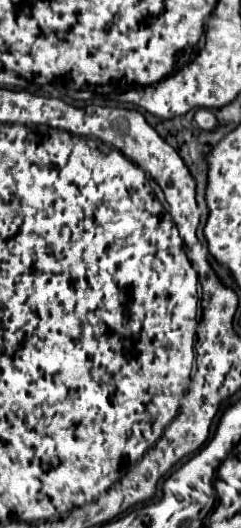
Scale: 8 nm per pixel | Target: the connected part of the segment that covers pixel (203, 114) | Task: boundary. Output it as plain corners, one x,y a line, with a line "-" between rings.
199,109
199,111
195,111
193,119
195,119
195,123
197,123
203,131
211,131
211,129
215,129
215,125
217,125
217,119
215,119
215,115
213,115
209,109

